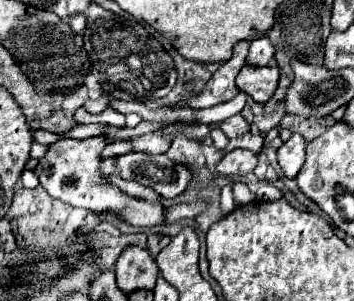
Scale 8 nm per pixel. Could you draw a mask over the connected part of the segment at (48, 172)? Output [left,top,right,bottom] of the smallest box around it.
[34,137,164,227]

